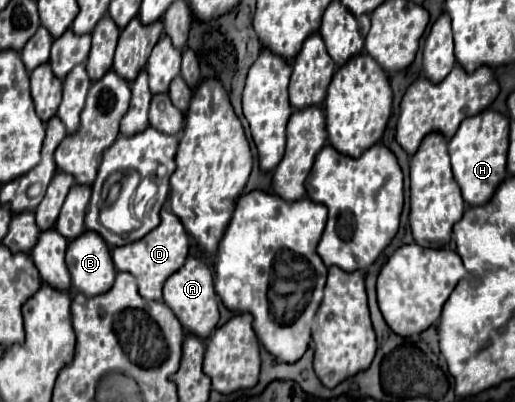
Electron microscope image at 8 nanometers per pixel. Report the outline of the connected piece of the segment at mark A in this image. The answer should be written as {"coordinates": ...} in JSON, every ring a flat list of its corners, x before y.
{"coordinates":[[189,256,185,264,167,278,163,286,163,302,175,312,183,328,199,338,207,338,219,322,219,308,217,308,217,294,213,288,213,274,211,270,197,258]]}

